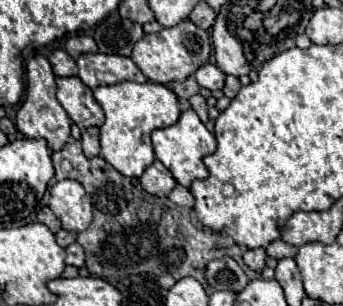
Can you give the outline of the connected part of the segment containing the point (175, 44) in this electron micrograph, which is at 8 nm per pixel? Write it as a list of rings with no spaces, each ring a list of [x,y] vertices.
[[[186,19],[176,27],[162,29],[160,33],[154,35],[144,35],[132,49],[132,61],[150,81],[166,85],[172,81],[184,81],[188,75],[192,75],[198,67],[202,67],[210,59],[210,51],[212,47],[208,33]]]

